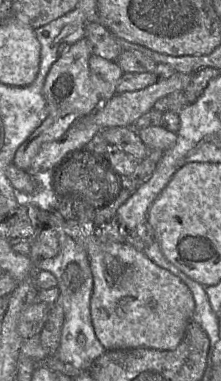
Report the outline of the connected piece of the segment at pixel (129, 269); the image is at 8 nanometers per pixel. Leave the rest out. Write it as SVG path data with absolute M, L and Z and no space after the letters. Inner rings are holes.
M57 209L52 212L41 210L39 222L40 229L38 231L59 225L59 229L71 236L86 250L94 283L90 302L91 319L96 337L106 351L134 348L170 351L177 348L184 337L188 324L194 319L195 311L193 295L179 277L158 266L143 252L126 241L104 243L93 226L64 223L57 214Z

